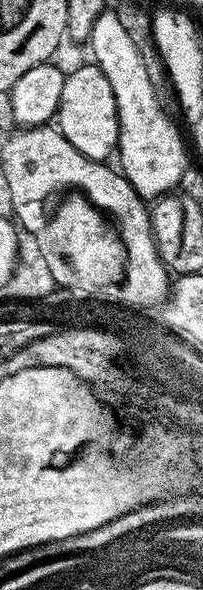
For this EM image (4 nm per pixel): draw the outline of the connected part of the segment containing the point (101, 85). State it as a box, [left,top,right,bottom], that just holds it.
[58,63,120,162]

